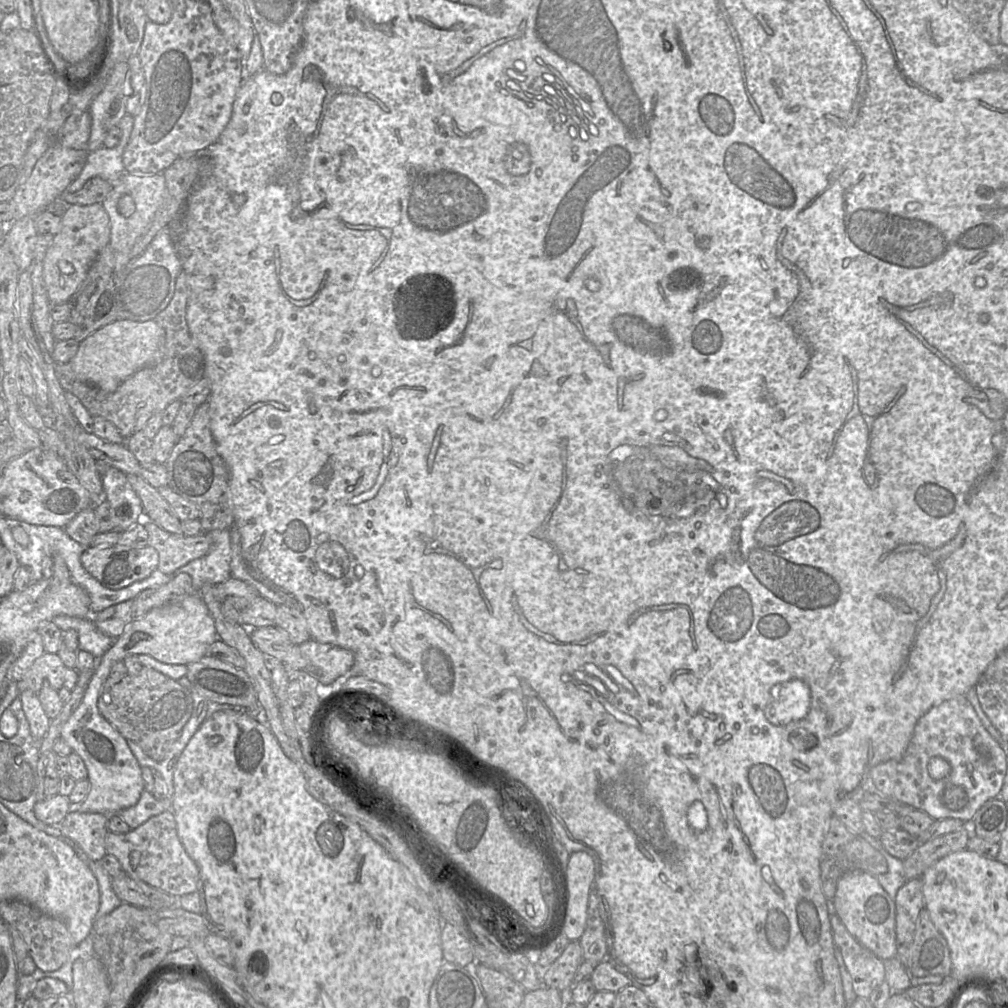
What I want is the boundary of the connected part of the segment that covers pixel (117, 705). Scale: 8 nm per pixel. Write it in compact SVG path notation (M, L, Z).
M143 667L138 675L127 674L116 684L105 682L97 705L102 716L124 738L137 743L155 761L167 757L193 713L190 692L177 680L149 667Z

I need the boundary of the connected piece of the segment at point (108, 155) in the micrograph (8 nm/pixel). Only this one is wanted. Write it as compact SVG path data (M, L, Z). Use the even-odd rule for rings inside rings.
M117 145L113 148L101 146L90 152L81 173L69 185L67 192L73 193L80 190L93 177L100 177L112 185L118 182L126 173L123 165L125 147L125 145Z

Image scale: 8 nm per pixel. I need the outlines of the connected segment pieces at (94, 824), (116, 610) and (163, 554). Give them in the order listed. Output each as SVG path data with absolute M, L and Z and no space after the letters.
M73 807L60 822L63 835L75 843L90 859L100 862L107 854L106 835L108 816L96 812L82 812Z
M132 601L121 602L93 614L93 621L103 634L118 638L133 621Z
M145 521L145 525L149 533L148 546L158 552L158 569L164 574L179 573L180 568L205 556L211 549L208 533L186 536L169 533L150 521Z

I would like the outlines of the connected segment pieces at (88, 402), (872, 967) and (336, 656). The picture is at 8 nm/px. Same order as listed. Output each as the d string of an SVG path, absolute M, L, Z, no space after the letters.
M182 271L176 280L173 298L154 320L165 332L160 357L154 364L134 373L115 392L107 393L78 379L70 362L56 363L54 370L61 387L75 395L92 416L111 422L127 439L142 430L153 415L162 413L169 404L181 400L205 376L205 357L192 338L186 316L187 279Z
M835 913L830 914L830 922L835 948L851 976L853 991L858 998L868 998L885 982L884 962L861 945Z
M308 640L299 645L301 654L310 662L302 671L319 683L329 685L346 673L354 664L354 654L341 646Z

